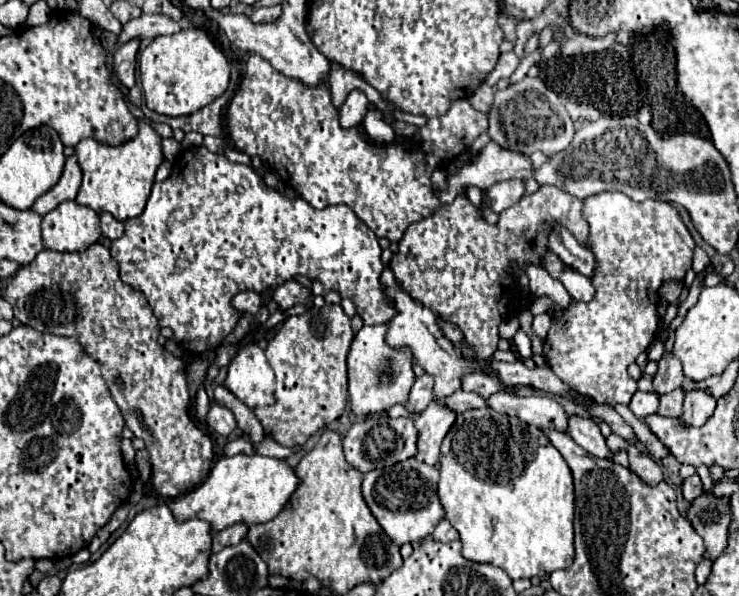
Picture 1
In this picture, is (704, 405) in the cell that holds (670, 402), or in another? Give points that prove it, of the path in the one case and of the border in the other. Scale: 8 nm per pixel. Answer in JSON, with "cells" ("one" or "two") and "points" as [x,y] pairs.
{"cells":"two","points":[[681,418],[681,415],[683,414],[685,392]]}

